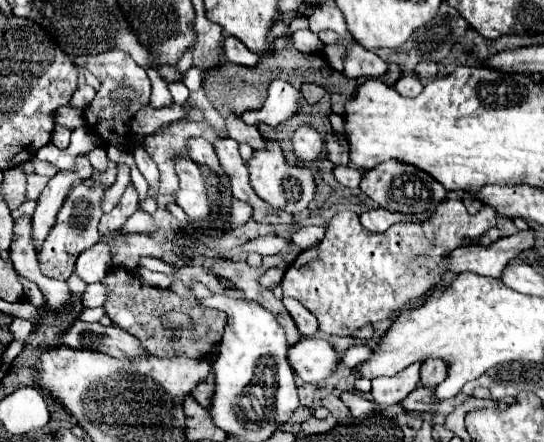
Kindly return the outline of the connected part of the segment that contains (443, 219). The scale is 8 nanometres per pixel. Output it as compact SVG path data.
M449 199L443 201L437 213L423 223L397 223L389 227L385 233L371 233L361 223L359 217L351 211L341 211L333 217L327 227L325 239L299 253L297 259L289 265L283 275L281 287L285 297L297 299L305 309L309 309L317 321L319 329L329 335L353 335L359 327L367 323L377 323L389 319L393 313L419 303L425 293L441 281L441 275L447 271L445 253L457 247L463 247L467 239L481 237L487 229L491 229L497 221L497 211L493 207L483 205L483 209L475 215L469 215L461 201Z

